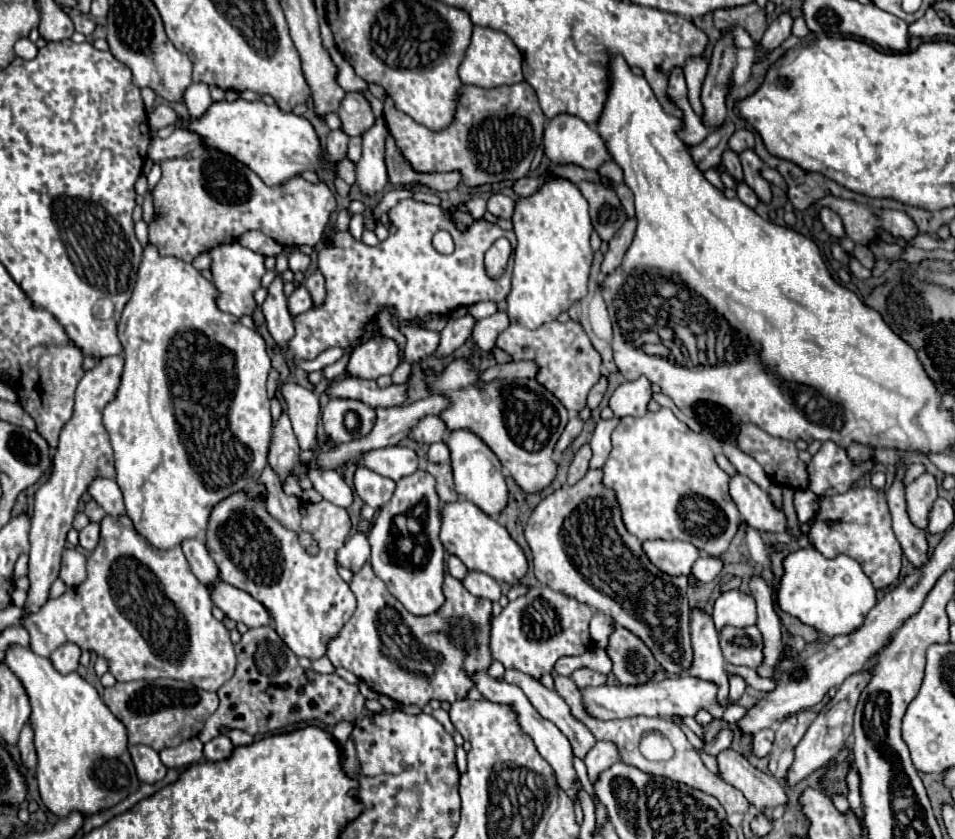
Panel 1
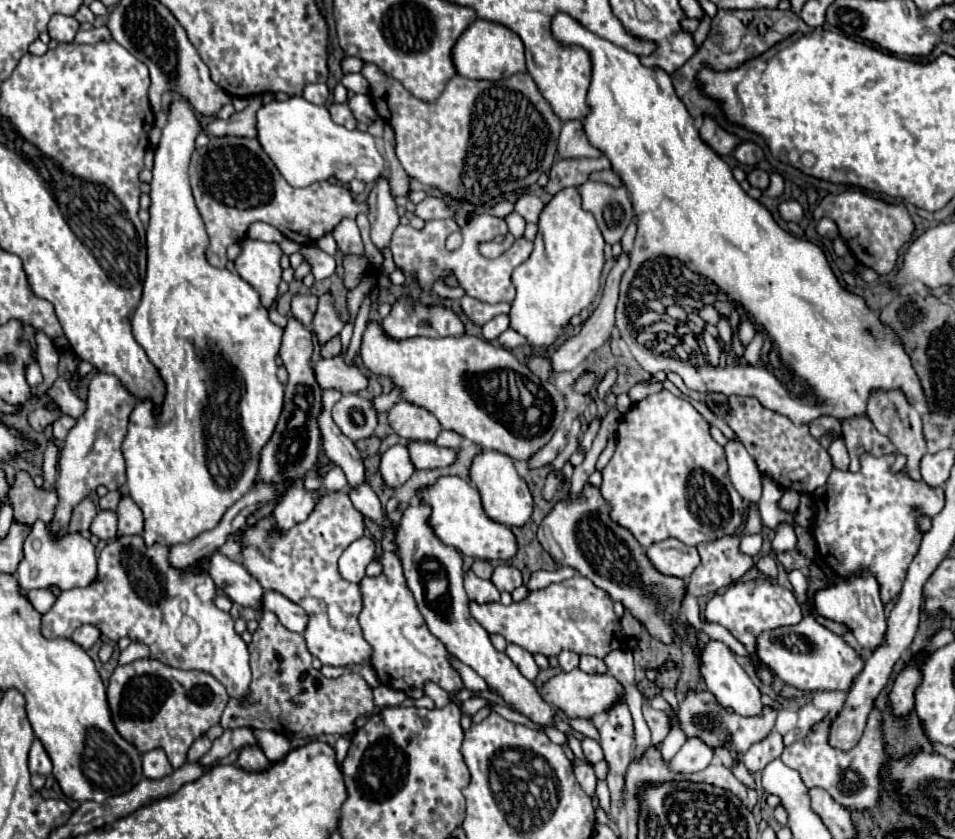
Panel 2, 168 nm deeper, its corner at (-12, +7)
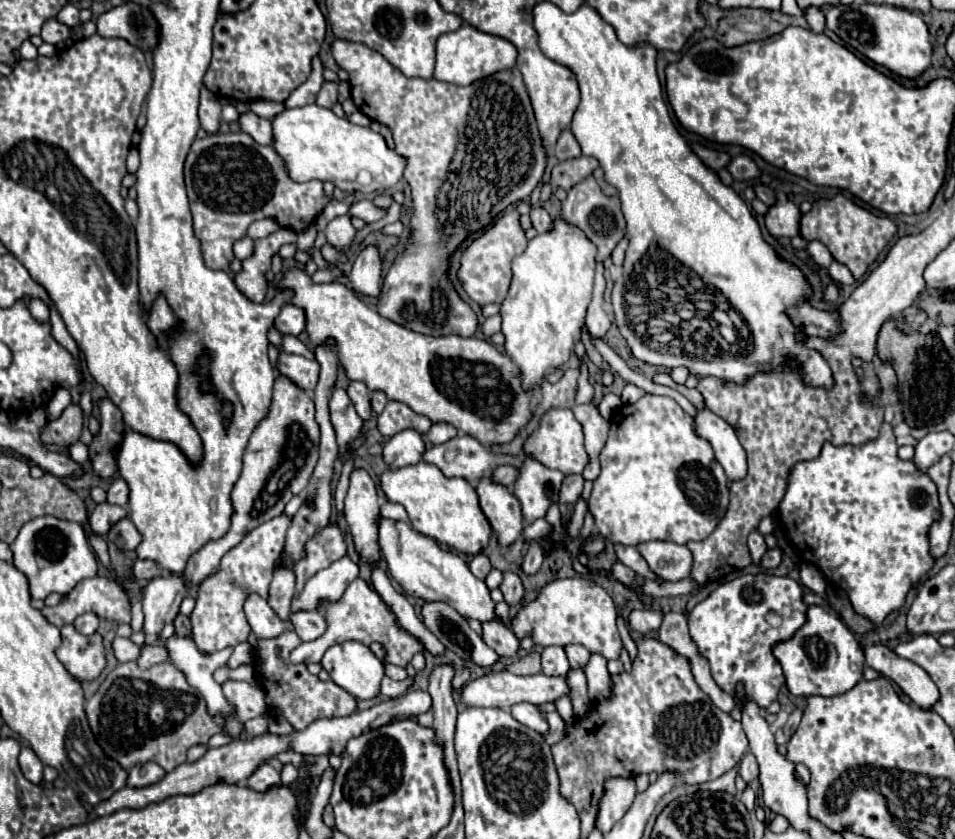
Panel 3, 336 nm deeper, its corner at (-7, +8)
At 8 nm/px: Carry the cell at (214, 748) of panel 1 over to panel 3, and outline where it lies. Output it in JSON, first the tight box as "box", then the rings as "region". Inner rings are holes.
{"box":[246,763,282,791],"region":[[[268,763],[264,767],[258,767],[252,773],[252,777],[246,781],[246,785],[250,789],[254,789],[254,791],[268,791],[272,787],[278,787],[280,783],[282,783],[280,781],[280,773],[274,767],[270,767]]]}

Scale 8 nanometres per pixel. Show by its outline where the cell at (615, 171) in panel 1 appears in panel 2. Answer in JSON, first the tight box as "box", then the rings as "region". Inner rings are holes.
{"box":[545,156,611,196],"region":[[[607,156],[599,158],[573,158],[573,160],[557,160],[549,170],[549,182],[545,186],[545,192],[551,196],[557,194],[561,188],[575,186],[579,188],[583,182],[587,182],[589,174],[595,170],[609,170],[611,162]]]}

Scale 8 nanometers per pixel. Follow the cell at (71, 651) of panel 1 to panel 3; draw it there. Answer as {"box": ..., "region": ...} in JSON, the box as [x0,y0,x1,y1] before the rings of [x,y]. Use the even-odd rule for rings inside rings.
{"box":[74,613,100,635],"region":[[[84,613],[84,615],[78,615],[78,617],[74,619],[74,627],[76,627],[76,631],[80,631],[82,635],[92,635],[92,633],[96,633],[98,623],[100,623],[100,619],[98,619],[96,613]]]}

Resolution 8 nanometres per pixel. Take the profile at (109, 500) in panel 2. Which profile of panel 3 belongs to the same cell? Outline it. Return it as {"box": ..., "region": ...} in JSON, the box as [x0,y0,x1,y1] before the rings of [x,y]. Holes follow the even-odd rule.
{"box":[108,477,130,507],"region":[[[118,477],[118,479],[110,485],[110,489],[108,489],[108,503],[116,503],[116,505],[126,507],[126,505],[128,505],[128,493],[130,493],[128,483],[126,483],[122,477]]]}

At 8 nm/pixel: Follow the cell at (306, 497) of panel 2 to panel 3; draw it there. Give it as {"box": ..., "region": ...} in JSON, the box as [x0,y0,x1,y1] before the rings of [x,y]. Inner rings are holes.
{"box":[190,515,290,651],"region":[[[280,515],[252,529],[236,547],[232,547],[222,559],[218,573],[208,575],[198,583],[196,607],[190,613],[194,643],[204,651],[220,651],[226,647],[236,647],[250,635],[250,625],[244,617],[244,603],[250,593],[268,597],[268,585],[272,581],[274,567],[284,549],[284,537],[290,527],[290,517]]]}

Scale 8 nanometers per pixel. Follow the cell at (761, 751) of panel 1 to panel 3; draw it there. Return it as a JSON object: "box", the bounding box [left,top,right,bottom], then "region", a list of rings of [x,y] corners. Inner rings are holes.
{"box":[738,753,758,783],"region":[[[746,753],[740,761],[740,769],[738,769],[740,777],[746,781],[746,783],[752,783],[754,779],[758,779],[758,767],[756,767],[756,757],[752,753]]]}

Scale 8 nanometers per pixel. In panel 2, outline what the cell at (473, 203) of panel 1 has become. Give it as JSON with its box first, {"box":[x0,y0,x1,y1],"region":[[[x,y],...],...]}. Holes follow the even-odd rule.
{"box":[489,200,514,218],"region":[[[504,200],[492,206],[489,210],[489,213],[496,217],[505,218],[505,216],[509,215],[513,211],[514,204],[507,200]]]}

